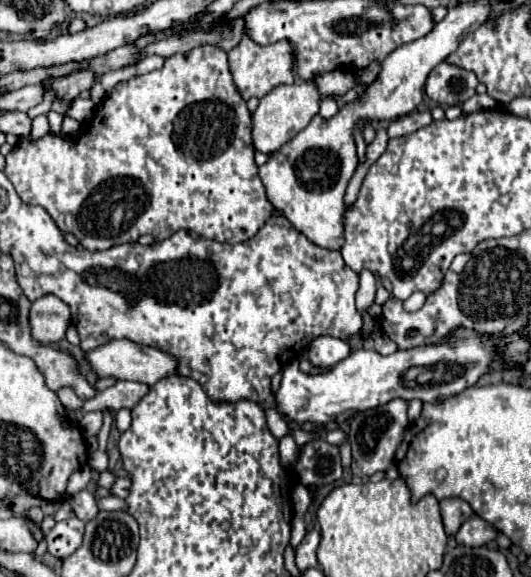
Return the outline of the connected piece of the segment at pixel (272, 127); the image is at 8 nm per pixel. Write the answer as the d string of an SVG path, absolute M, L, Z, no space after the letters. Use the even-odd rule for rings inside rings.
M295 81L291 85L279 85L269 91L253 113L253 145L257 151L275 153L287 141L291 141L299 131L303 131L311 119L319 113L321 91L313 81Z

